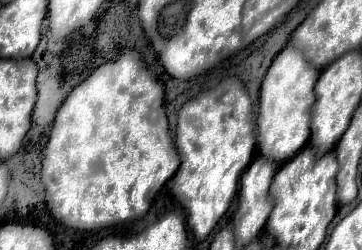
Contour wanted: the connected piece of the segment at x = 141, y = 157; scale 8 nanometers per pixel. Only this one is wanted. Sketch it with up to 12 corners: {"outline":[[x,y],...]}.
{"outline":[[128,50],[60,106],[50,214],[144,218],[176,170],[164,86]]}

